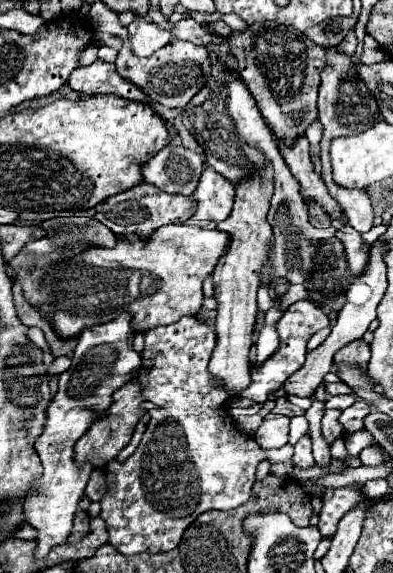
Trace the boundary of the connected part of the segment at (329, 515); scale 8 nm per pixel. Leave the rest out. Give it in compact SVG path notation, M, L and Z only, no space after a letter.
M360 485L348 486L348 488L328 488L322 496L322 512L318 528L322 537L332 538L336 532L337 524L351 507L364 502L366 496L362 493Z

